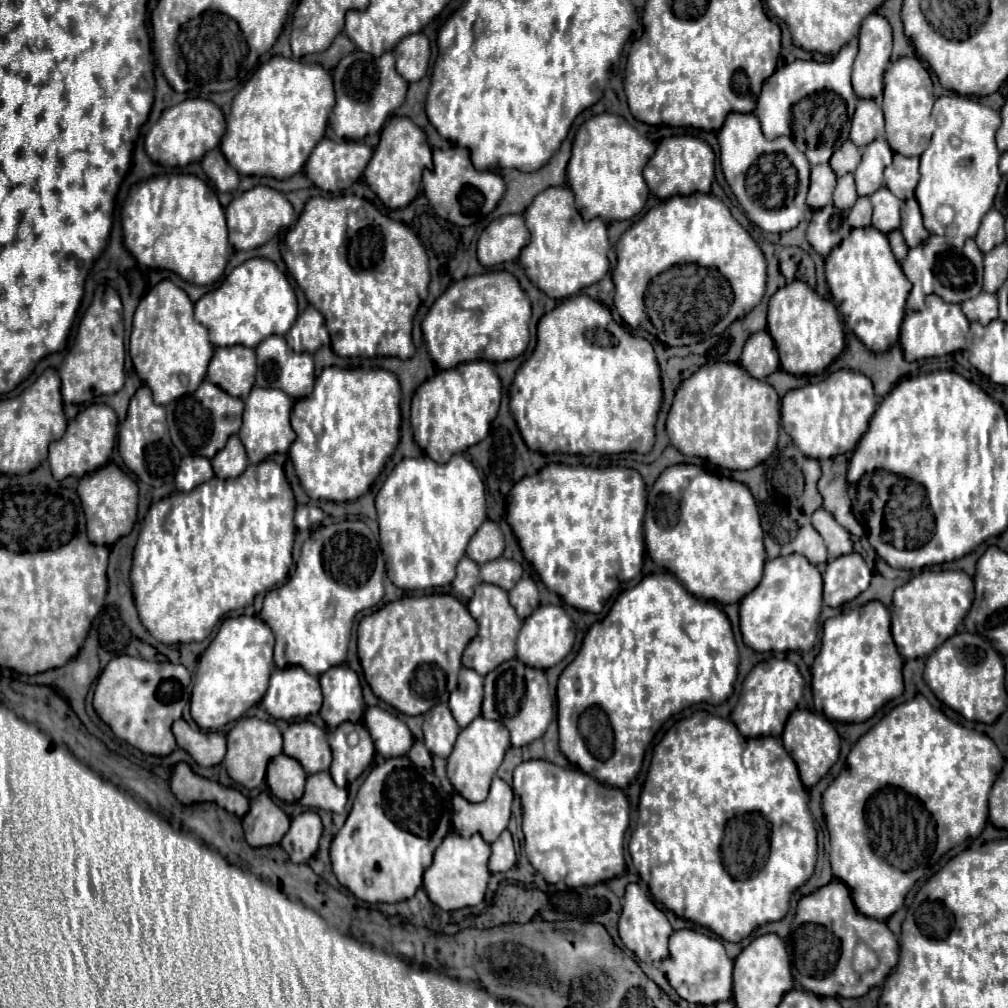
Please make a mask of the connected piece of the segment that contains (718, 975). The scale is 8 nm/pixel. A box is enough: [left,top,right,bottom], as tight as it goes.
[662,929,734,1005]

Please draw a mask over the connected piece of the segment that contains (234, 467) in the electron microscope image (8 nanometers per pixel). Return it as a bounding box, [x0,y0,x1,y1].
[212,435,248,479]

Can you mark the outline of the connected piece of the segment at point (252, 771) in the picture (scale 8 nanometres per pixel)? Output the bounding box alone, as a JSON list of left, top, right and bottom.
[224,717,282,789]

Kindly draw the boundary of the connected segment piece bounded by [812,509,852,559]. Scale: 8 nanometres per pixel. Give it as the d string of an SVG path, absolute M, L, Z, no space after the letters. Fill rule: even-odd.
M816 509L814 511L812 527L824 539L830 559L852 553L852 537L850 537L850 533L842 525L838 525L838 521L826 509Z

